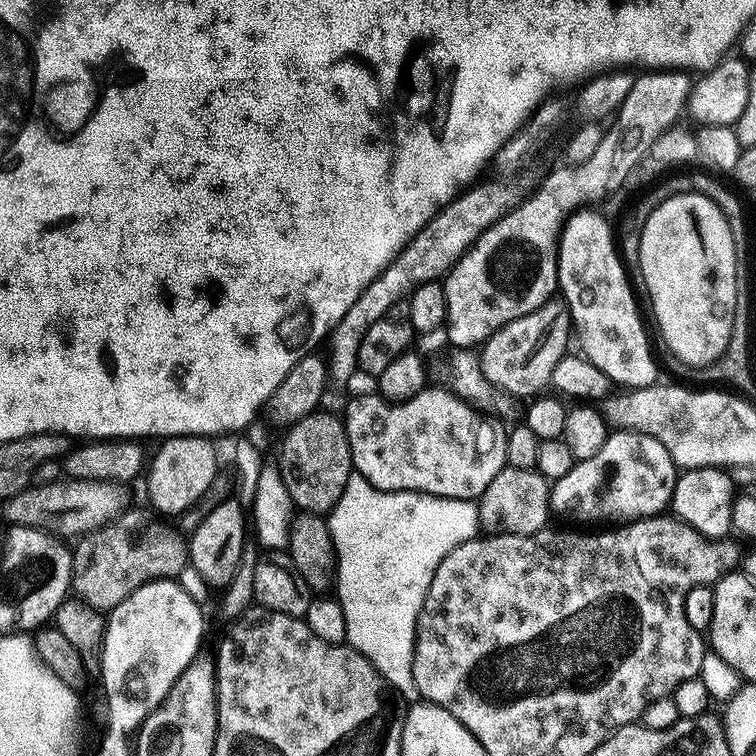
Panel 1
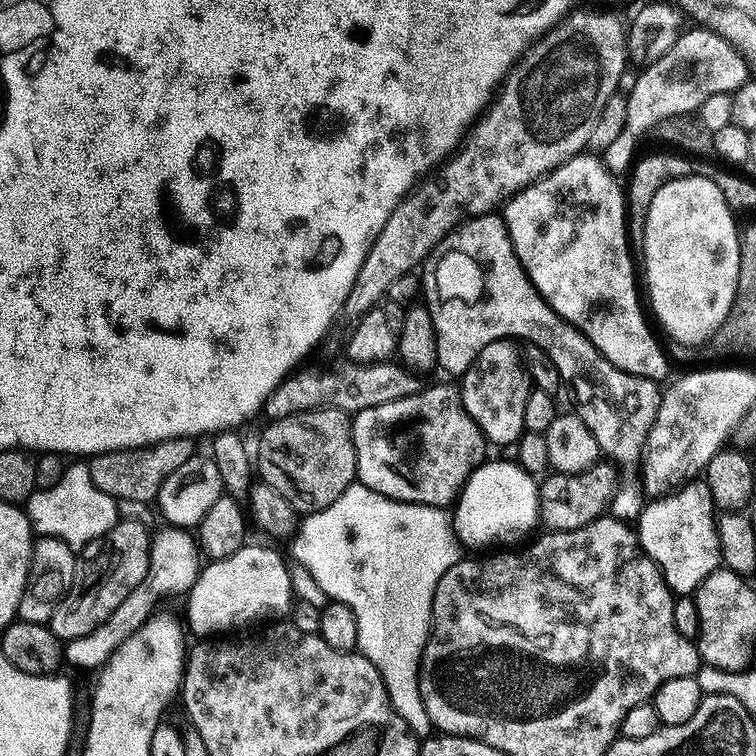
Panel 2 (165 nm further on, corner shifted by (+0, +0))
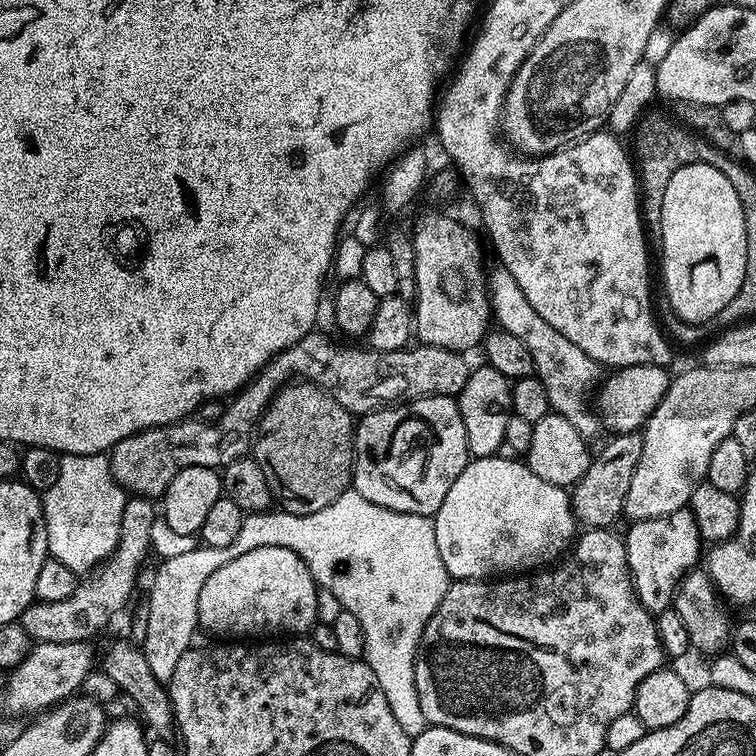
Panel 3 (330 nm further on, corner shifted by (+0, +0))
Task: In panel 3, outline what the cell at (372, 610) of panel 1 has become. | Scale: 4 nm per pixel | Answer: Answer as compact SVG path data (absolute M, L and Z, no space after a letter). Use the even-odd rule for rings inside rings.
M354 490L344 492L337 500L330 502L330 506L317 512L307 512L305 516L283 510L249 512L245 515L237 536L226 546L204 544L186 554L161 559L156 568L156 577L148 588L148 617L144 620L144 642L142 641L147 665L158 682L165 686L171 685L174 670L178 667L178 658L182 658L182 654L193 647L192 635L198 632L200 622L198 598L202 594L206 578L210 578L214 570L226 566L226 562L234 562L234 558L266 546L282 546L286 550L294 550L294 554L301 556L306 566L310 566L310 574L316 579L317 585L333 593L343 611L355 614L358 622L362 622L362 634L366 634L362 657L364 663L370 666L370 670L374 670L374 678L378 678L378 686L382 686L382 694L386 694L386 702L390 702L390 710L398 721L398 726L402 726L402 730L406 730L410 738L422 734L429 727L429 722L426 714L422 714L422 706L418 702L416 651L420 649L422 630L434 610L438 610L438 602L442 602L450 583L442 554L438 554L436 525L427 516L386 510L362 498L362 494Z

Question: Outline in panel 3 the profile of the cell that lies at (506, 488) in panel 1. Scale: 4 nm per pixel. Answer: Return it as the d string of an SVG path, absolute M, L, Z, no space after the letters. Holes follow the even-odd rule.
M639 431L621 432L611 437L613 440L599 453L595 453L588 473L571 489L572 512L585 529L612 528L616 519L624 516L626 494L630 494L630 481L634 470L642 459L643 435Z

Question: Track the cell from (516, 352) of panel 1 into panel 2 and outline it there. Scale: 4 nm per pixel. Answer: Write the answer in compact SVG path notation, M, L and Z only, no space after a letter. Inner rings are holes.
M511 339L486 346L462 377L460 396L464 399L464 409L484 431L484 439L489 445L514 443L525 433L526 398L533 391L534 384L528 381L529 369L522 359L521 349L519 352L515 346Z

